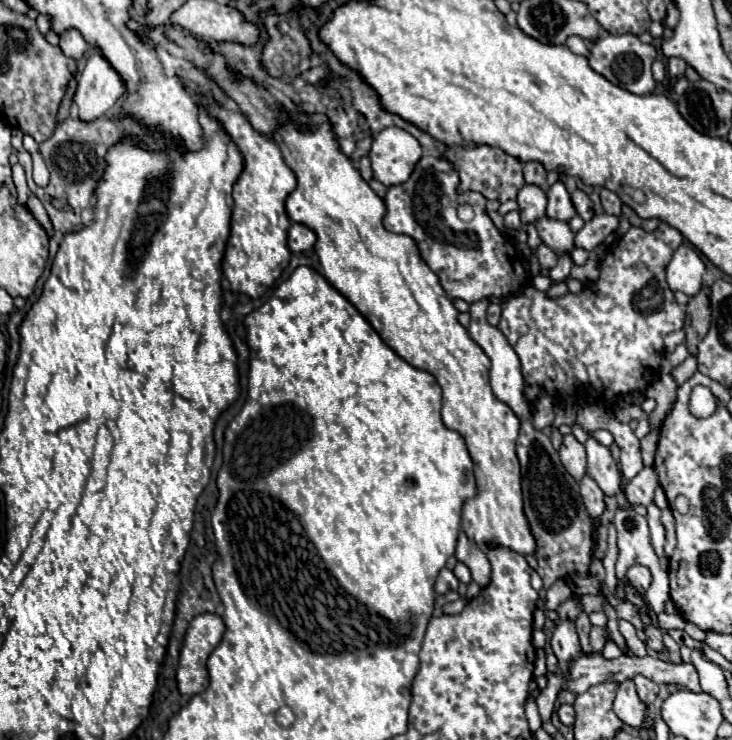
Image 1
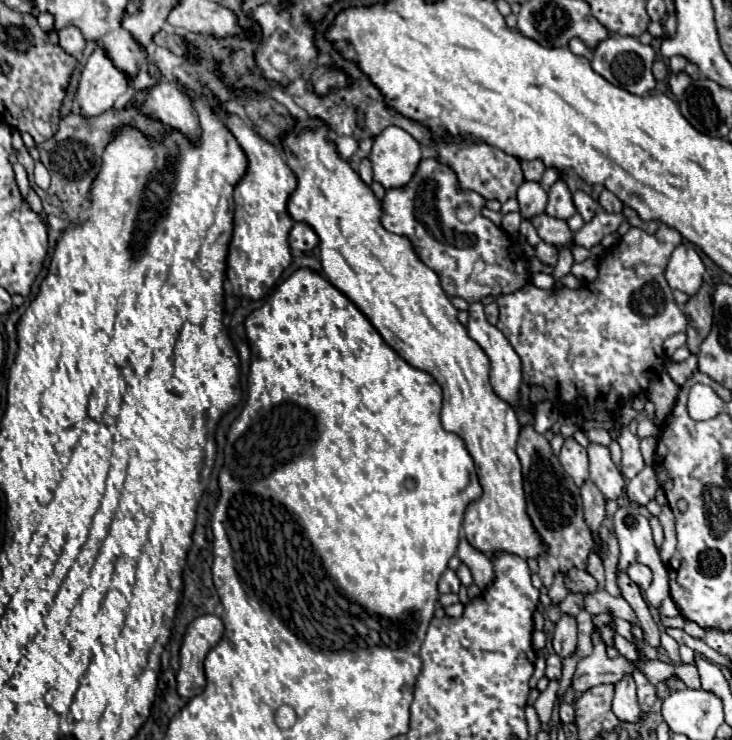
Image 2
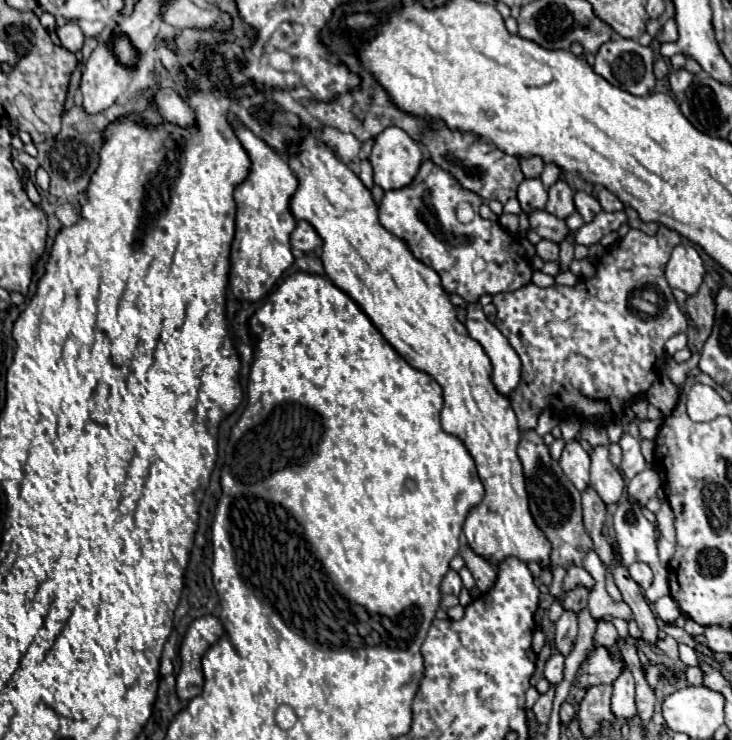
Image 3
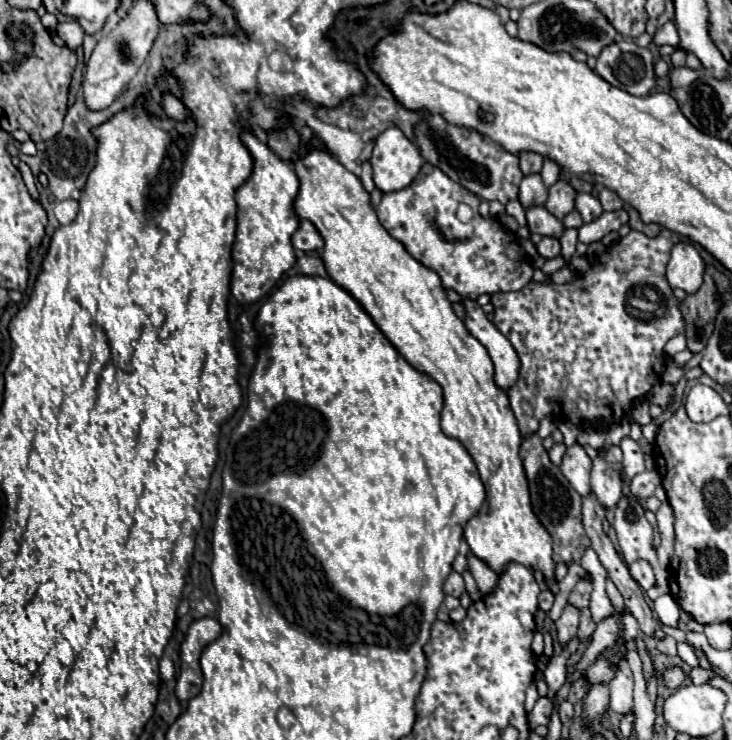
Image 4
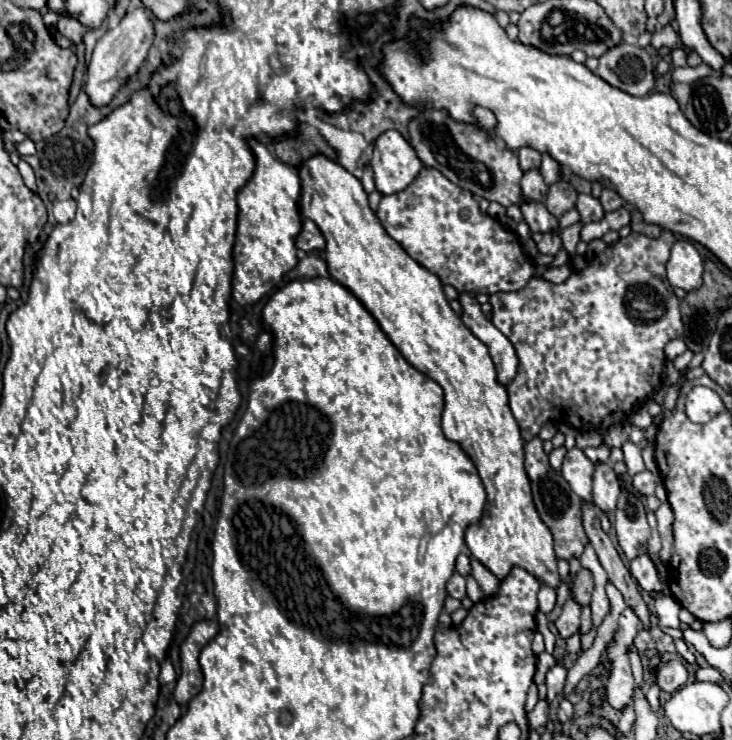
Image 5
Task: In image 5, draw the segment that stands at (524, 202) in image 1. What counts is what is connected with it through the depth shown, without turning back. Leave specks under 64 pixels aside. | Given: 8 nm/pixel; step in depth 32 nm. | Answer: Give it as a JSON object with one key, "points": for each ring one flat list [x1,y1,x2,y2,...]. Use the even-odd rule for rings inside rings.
{"points":[[530,168,528,172,524,172,522,178,522,190,524,190,524,198,526,200,544,200,546,192,548,192,548,184,544,182,542,174,538,168]]}

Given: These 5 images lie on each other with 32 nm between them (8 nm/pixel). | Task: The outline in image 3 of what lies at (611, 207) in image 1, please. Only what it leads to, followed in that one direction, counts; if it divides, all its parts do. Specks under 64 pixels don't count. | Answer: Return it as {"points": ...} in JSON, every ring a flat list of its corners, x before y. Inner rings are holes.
{"points":[[606,188,598,194,598,202,600,202,600,206,602,206,606,212,622,210,622,202,620,202,620,198,618,198,616,194,612,194,610,190,606,190]]}

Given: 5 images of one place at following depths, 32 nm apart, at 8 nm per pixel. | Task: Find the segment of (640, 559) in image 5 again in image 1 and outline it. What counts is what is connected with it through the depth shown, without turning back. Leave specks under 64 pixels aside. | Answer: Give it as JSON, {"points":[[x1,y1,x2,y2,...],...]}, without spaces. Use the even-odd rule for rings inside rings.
{"points":[[634,564,632,568,628,568,628,580,632,586,636,586,636,590,640,592,640,596,644,596,644,592,648,590,650,582,652,582,652,574,648,568,640,566,640,564]]}

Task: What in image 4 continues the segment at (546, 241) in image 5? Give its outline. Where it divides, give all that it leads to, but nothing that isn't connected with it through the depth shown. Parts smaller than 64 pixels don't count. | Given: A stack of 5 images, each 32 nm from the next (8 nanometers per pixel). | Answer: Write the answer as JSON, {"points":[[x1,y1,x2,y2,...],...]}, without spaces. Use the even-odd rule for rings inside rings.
{"points":[[544,236,538,244,536,244,538,252,546,258,556,258,560,254,560,240,552,238,552,236]]}

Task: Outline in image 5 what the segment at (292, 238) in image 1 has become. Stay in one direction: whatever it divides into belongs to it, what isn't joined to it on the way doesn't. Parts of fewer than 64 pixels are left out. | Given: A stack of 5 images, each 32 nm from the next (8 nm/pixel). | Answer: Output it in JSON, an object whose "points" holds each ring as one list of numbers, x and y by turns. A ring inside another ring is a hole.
{"points":[[308,218,302,220,302,232,296,240,296,246,304,252,314,252,314,250,324,250,326,248,326,240,320,232,320,228,316,228,316,224]]}

